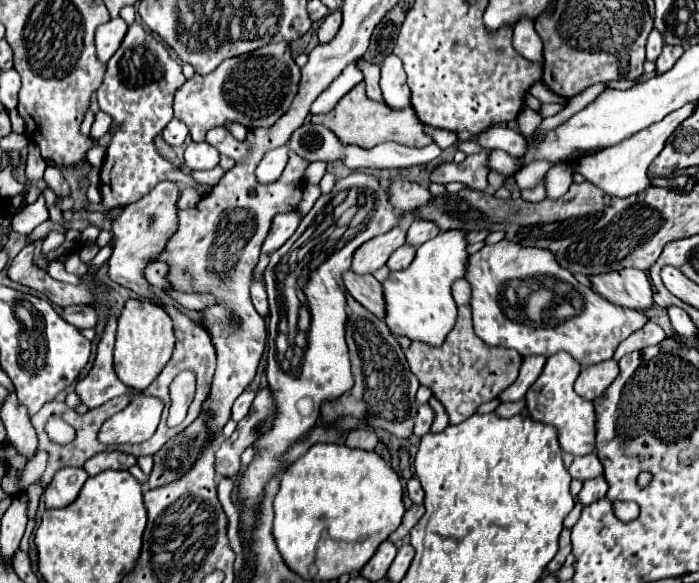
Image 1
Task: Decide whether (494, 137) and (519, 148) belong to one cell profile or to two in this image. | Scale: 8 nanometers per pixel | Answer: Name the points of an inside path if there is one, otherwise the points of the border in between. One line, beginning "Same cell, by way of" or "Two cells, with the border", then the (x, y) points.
Same cell, by way of (519, 141)

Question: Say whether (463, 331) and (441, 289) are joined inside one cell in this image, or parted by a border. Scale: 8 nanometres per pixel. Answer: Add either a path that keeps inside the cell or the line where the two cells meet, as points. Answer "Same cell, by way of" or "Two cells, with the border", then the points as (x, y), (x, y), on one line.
Two cells, with the border (440, 346), (445, 341), (447, 334), (455, 326), (458, 318), (458, 308), (452, 295), (453, 284), (457, 280), (466, 279)

